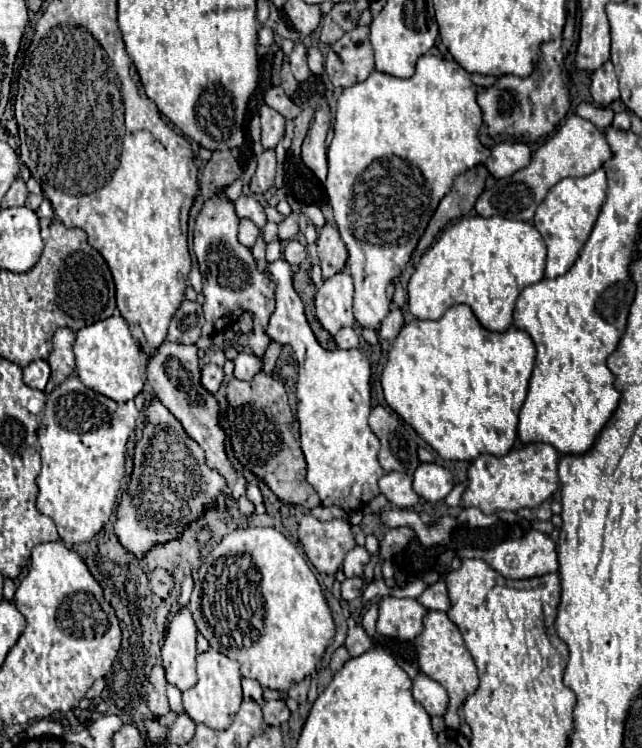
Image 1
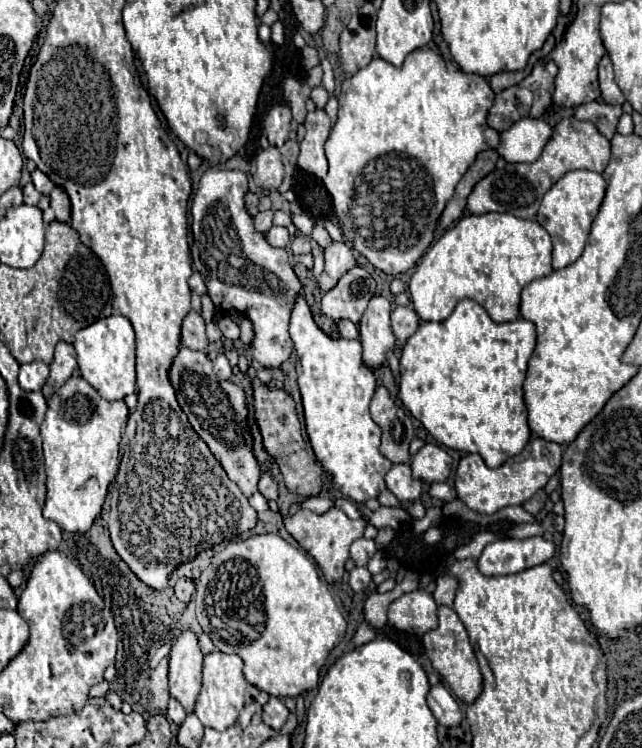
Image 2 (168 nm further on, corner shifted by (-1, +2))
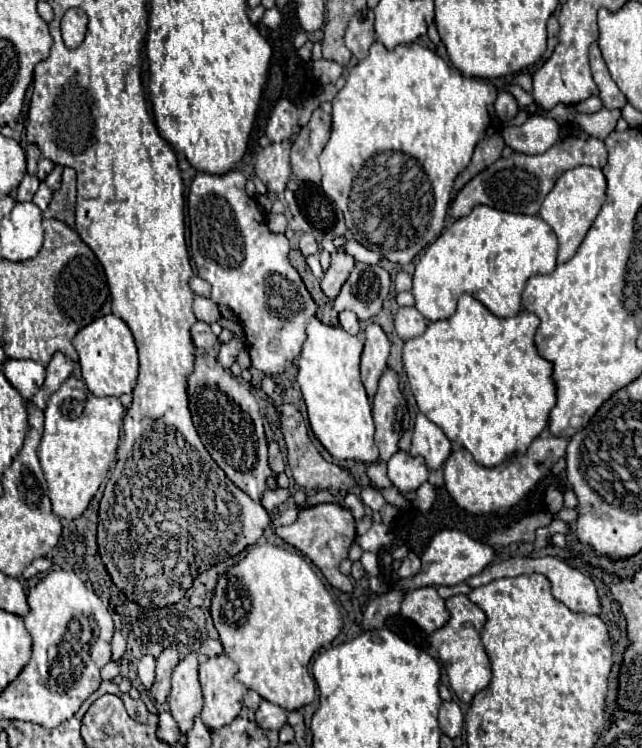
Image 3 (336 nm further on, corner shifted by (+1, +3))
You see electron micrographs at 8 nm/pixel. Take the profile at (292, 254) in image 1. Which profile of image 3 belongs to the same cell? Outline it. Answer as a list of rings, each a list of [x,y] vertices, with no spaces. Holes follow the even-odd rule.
[[[303,234],[299,240],[299,250],[303,252],[303,256],[311,256],[319,250],[319,242],[315,240],[313,234]]]

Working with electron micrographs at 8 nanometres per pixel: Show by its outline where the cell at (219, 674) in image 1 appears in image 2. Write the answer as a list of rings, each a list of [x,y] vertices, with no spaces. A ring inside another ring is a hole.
[[[211,651],[209,655],[205,655],[203,687],[201,687],[201,693],[197,697],[195,711],[193,711],[205,727],[225,731],[229,725],[233,725],[237,721],[237,715],[243,707],[245,687],[247,687],[247,681],[243,677],[241,669],[243,669],[243,661],[237,655],[227,655],[221,651]]]

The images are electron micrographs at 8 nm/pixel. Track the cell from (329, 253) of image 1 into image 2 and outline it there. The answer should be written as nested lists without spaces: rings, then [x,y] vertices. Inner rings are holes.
[[[333,241],[329,247],[325,247],[325,269],[319,277],[321,291],[329,291],[333,285],[337,285],[339,277],[355,267],[353,251],[347,243]]]

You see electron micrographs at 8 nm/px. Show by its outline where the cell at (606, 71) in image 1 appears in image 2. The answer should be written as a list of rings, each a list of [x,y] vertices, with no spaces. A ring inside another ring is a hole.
[[[607,55],[599,63],[599,89],[601,89],[601,97],[605,103],[623,105],[625,97],[613,79],[613,65],[611,65],[611,59]]]

